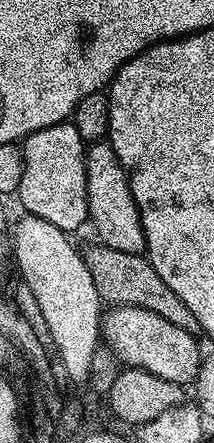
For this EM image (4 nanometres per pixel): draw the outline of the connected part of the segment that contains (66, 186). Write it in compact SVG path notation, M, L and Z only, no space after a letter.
M71 121L38 129L22 143L24 149L24 172L18 200L27 214L42 217L58 229L75 233L89 222L88 198L86 197L86 144L78 137L78 129Z

